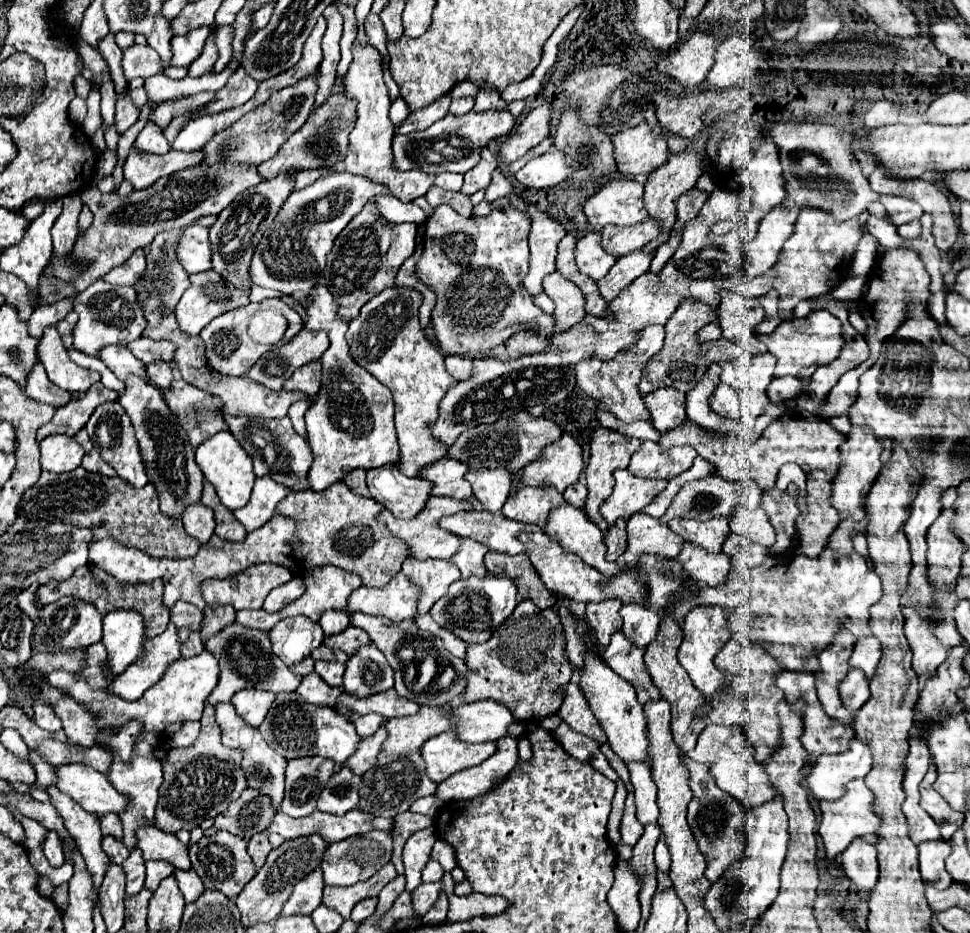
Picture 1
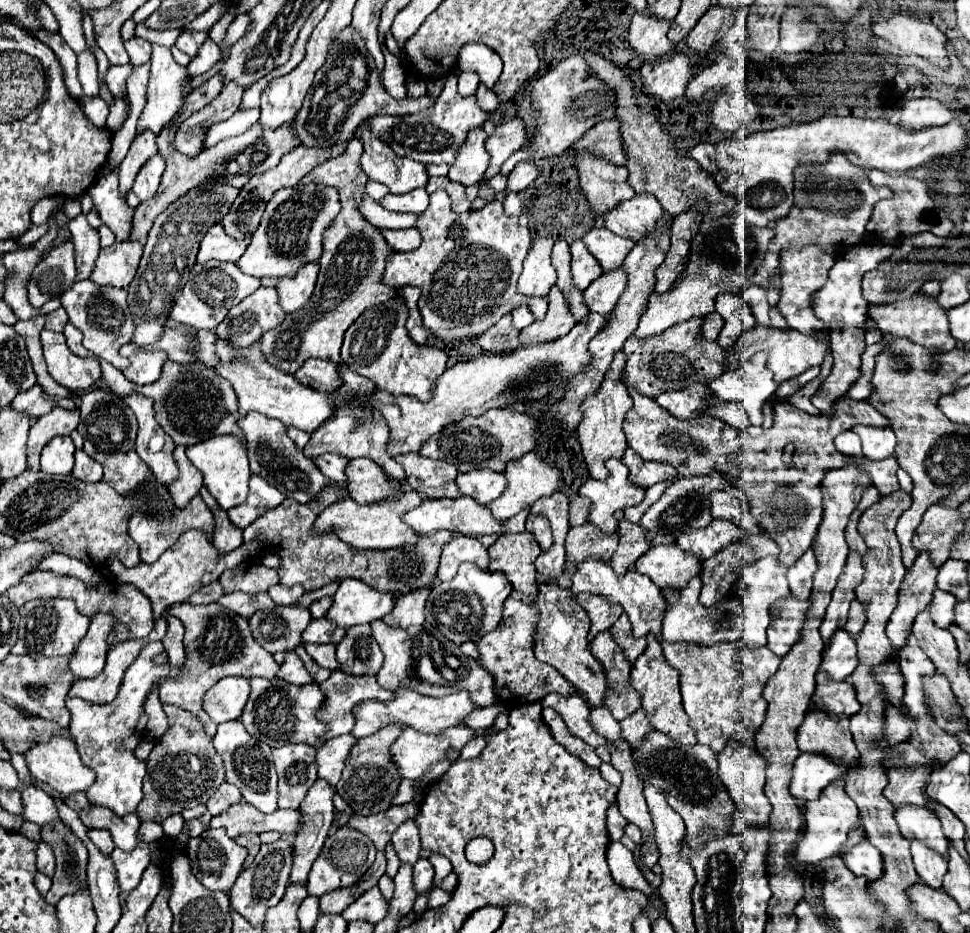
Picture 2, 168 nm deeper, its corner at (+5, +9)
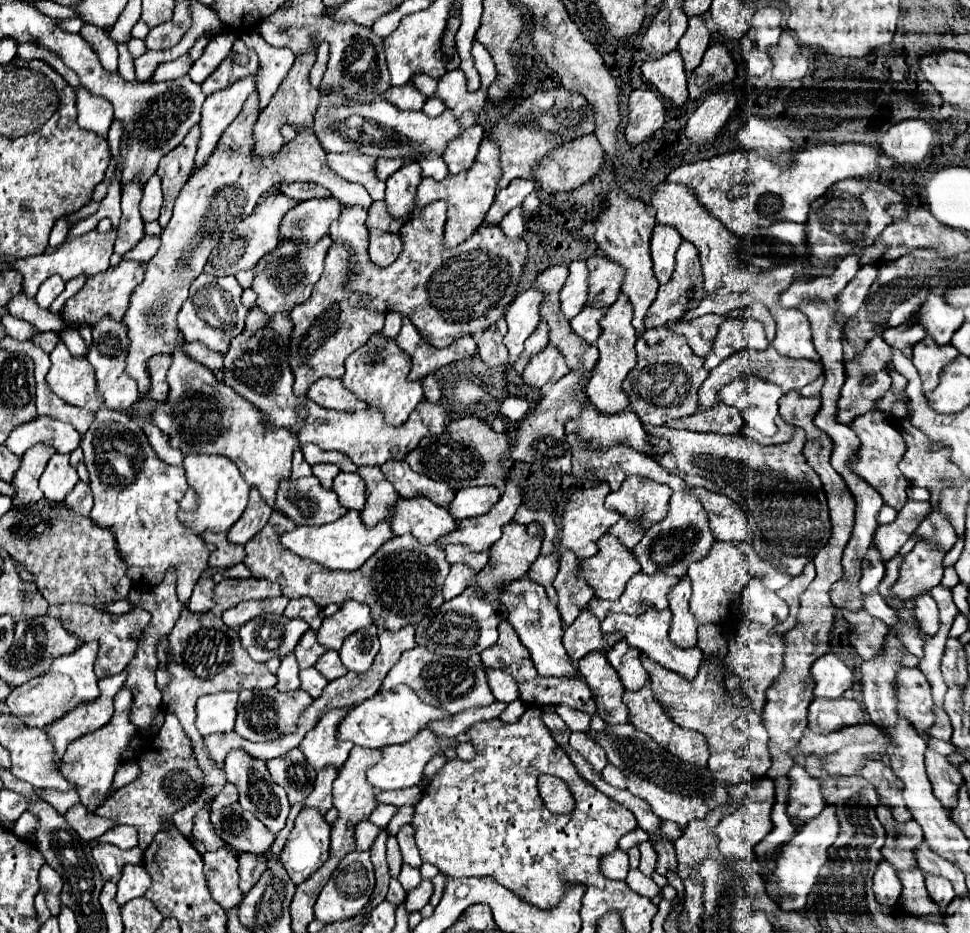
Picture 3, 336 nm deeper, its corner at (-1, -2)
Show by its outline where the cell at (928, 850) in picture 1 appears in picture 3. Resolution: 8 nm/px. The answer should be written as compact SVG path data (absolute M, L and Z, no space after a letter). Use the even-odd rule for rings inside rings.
M926 874L926 886L928 886L928 896L940 906L940 910L946 910L948 904L954 900L954 888L948 880L942 880L940 876L930 876Z

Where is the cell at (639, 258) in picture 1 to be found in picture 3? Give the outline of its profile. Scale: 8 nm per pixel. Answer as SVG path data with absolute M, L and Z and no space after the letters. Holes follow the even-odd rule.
M584 308L580 314L576 314L570 322L570 328L576 336L580 336L584 342L594 344L600 332L598 320L606 314L606 308Z

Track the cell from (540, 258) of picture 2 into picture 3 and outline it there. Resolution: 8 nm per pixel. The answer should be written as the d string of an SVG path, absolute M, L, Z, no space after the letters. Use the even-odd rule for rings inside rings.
M534 288L520 294L506 312L508 322L508 334L504 336L504 346L508 348L508 362L514 364L522 350L526 338L536 330L540 318L538 318L538 304L542 302L542 292L534 292Z

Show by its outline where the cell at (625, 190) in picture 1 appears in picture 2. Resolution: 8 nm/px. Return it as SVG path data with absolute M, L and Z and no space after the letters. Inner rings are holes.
M636 193L632 199L620 201L612 211L606 211L600 219L612 233L638 241L644 237L644 233L648 233L648 229L652 229L656 219L664 215L666 211L660 207L656 197L648 193Z

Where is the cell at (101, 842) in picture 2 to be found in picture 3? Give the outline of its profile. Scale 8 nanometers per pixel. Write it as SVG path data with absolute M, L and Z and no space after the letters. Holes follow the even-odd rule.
M100 844L92 848L92 856L96 860L96 866L102 878L110 882L120 880L122 868L126 864L142 864L142 850L138 846L130 850L120 850L120 848L114 848L112 844Z

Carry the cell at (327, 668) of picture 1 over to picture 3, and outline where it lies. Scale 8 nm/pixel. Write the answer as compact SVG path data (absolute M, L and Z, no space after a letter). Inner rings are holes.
M304 668L304 670L300 670L300 686L302 686L302 690L306 690L312 698L318 698L318 696L322 694L322 690L326 688L326 684L328 684L328 680L322 678L322 676L316 672L316 668Z

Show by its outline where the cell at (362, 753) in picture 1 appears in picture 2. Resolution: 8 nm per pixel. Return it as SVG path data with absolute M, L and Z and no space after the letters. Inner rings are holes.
M352 733L340 735L334 739L328 739L324 749L318 749L316 763L318 763L318 777L330 781L330 785L336 785L342 777L342 771L346 767L346 759L356 745L356 737Z

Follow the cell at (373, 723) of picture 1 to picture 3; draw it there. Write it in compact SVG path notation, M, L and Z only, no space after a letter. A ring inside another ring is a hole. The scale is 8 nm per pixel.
M400 684L392 690L382 688L372 698L350 708L346 718L342 718L342 722L338 724L338 740L350 740L364 748L382 748L388 744L404 744L404 742L412 740L422 728L426 728L428 722L442 720L446 716L450 716L450 714L440 708L434 708L430 704L424 704L414 694L412 688Z

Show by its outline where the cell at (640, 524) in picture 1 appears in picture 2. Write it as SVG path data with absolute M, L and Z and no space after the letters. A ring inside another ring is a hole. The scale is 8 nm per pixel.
M620 513L618 533L620 533L620 543L616 553L612 555L612 567L616 567L618 575L624 575L628 569L634 567L636 559L650 549L652 541L646 539L648 531L638 523L626 521L624 513Z

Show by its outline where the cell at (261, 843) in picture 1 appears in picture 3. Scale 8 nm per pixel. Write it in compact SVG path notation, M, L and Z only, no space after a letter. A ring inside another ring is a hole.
M244 852L238 858L238 862L240 862L240 866L238 866L238 872L240 872L240 890L244 894L248 894L248 890L256 884L256 880L266 870L266 858L264 856L258 856L258 854Z

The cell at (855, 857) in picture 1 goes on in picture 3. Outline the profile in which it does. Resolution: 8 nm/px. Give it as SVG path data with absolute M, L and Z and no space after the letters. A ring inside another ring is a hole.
M886 860L880 862L874 874L874 896L882 906L896 906L898 898L902 894L902 884L896 876L894 866L890 866Z

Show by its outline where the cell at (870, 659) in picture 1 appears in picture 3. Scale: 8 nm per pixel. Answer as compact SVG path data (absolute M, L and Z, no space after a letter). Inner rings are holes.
M832 652L820 656L810 668L816 698L840 698L852 686L852 670Z

